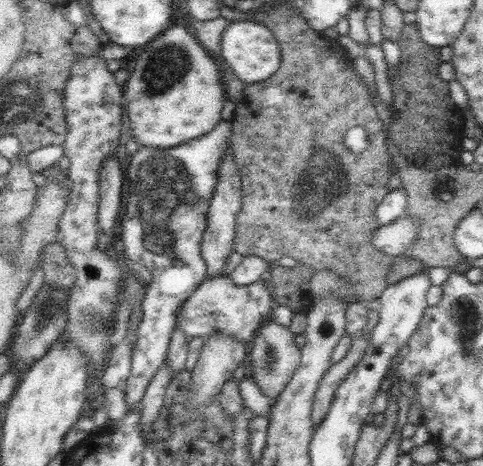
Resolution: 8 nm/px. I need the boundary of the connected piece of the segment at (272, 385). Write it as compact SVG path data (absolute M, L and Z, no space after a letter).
M271 318L263 324L256 332L252 343L249 344L247 361L252 365L252 378L270 400L277 399L277 396L285 389L292 378L294 371L300 364L300 348L295 344L295 334L289 328L277 324Z

